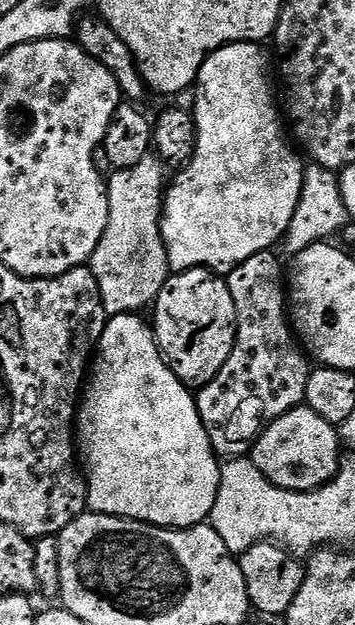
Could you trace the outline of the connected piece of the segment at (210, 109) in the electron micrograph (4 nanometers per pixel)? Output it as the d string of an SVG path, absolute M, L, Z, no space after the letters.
M241 41L240 43L232 43L231 45L225 45L224 47L220 47L216 52L214 52L212 56L209 57L207 61L200 67L200 71L198 72L198 80L196 82L196 90L198 89L198 98L195 99L194 105L192 104L192 112L194 115L194 128L196 130L196 144L194 147L194 155L190 158L189 161L186 162L181 172L179 172L183 173L180 174L179 177L171 183L171 185L169 182L168 188L165 190L164 200L162 203L162 242L166 245L166 260L171 270L181 271L184 269L197 269L201 267L211 271L229 271L233 269L234 266L239 265L240 263L244 263L244 259L249 259L252 257L252 255L256 255L257 253L265 253L267 251L273 250L275 248L274 244L276 244L277 241L279 244L279 242L281 242L283 238L285 238L287 227L291 223L291 217L294 214L296 207L298 206L299 195L302 193L302 178L304 176L304 165L301 165L301 163L298 162L299 154L296 152L295 146L291 144L291 142L288 140L288 137L288 142L286 142L286 137L284 134L282 134L282 125L284 129L284 121L283 118L280 116L279 106L278 109L276 106L274 106L274 97L276 101L275 86L274 89L272 86L270 86L270 77L272 81L272 61L271 58L268 56L268 53L268 58L266 58L266 53L264 50L262 50L262 48L263 46L261 44L252 41Z

